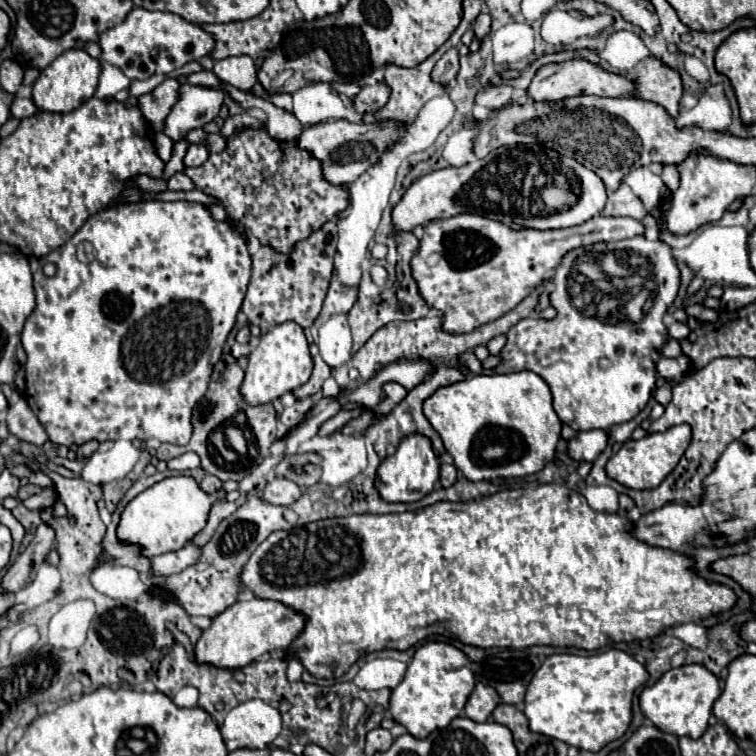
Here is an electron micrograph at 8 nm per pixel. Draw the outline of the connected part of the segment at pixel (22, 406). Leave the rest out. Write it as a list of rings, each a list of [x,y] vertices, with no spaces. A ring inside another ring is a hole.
[[[23,397],[17,403],[9,405],[7,427],[9,427],[9,433],[21,441],[27,441],[33,445],[43,445],[47,441],[47,433],[43,425],[39,425],[39,419],[35,417],[35,413],[31,411],[31,407]]]

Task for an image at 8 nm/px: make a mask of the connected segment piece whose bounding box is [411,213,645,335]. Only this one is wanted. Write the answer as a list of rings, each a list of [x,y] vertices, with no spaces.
[[[459,213],[449,219],[429,221],[419,247],[411,259],[411,273],[419,295],[429,307],[443,313],[441,329],[447,333],[469,333],[509,313],[521,303],[565,253],[599,241],[619,241],[643,235],[645,227],[631,217],[595,215],[589,221],[567,229],[509,229],[483,215]]]

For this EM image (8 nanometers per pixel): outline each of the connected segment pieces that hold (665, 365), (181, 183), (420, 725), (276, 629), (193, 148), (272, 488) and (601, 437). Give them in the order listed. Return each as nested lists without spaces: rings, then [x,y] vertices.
[[[683,353],[679,357],[675,357],[675,359],[663,357],[663,359],[657,361],[657,373],[659,373],[659,377],[667,377],[667,379],[673,379],[673,381],[679,381],[683,377],[683,373],[687,375],[691,369],[693,369],[693,363]]]
[[[179,171],[179,173],[175,173],[173,177],[167,179],[167,189],[171,189],[171,191],[191,191],[191,189],[195,189],[195,185],[183,171]]]
[[[427,641],[415,651],[405,677],[391,691],[389,713],[393,709],[393,719],[401,723],[413,737],[423,739],[431,731],[449,725],[451,719],[455,719],[463,711],[463,705],[467,703],[473,687],[475,675],[471,671],[469,657],[451,643]]]
[[[242,591],[237,603],[217,615],[207,631],[203,631],[195,655],[203,663],[211,663],[223,669],[243,669],[245,665],[257,661],[263,653],[277,649],[287,649],[303,631],[307,617],[281,601],[261,599],[249,591]]]
[[[197,143],[197,145],[189,145],[187,147],[187,153],[183,157],[183,165],[185,167],[199,167],[203,165],[203,161],[209,157],[209,151],[203,143]]]
[[[273,477],[269,479],[263,487],[263,499],[267,503],[273,503],[273,505],[291,505],[295,503],[299,497],[301,497],[301,487],[289,479],[279,479],[279,477]]]
[[[591,429],[591,431],[579,431],[577,437],[569,441],[569,455],[577,461],[595,461],[599,453],[607,447],[609,431],[605,429]]]

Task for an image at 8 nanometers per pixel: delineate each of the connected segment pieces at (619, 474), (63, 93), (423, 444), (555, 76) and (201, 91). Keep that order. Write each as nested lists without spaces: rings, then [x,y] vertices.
[[[677,425],[677,427],[671,427],[663,433],[649,433],[639,441],[629,439],[609,459],[607,475],[631,489],[653,489],[675,469],[675,465],[679,463],[679,459],[685,453],[685,449],[689,447],[689,441],[691,441],[691,427],[689,425]]]
[[[69,49],[63,55],[59,55],[47,69],[41,71],[39,79],[33,85],[33,101],[43,111],[69,113],[95,95],[99,75],[101,75],[101,61],[99,59],[91,57],[83,49]]]
[[[415,433],[415,435],[407,435],[399,443],[397,451],[379,465],[375,487],[379,489],[379,493],[385,501],[411,503],[411,501],[419,501],[421,497],[431,493],[435,489],[437,481],[439,481],[439,457],[435,455],[431,441],[425,435]]]
[[[569,59],[563,63],[543,65],[535,73],[535,77],[529,85],[529,97],[533,101],[561,101],[563,97],[573,97],[579,93],[595,93],[601,97],[625,97],[625,95],[633,95],[635,89],[637,89],[637,83],[631,81],[629,77],[609,73],[609,71],[601,69],[599,65],[585,61],[585,59]]]
[[[183,83],[179,89],[177,103],[165,117],[163,133],[173,141],[185,139],[185,135],[191,129],[203,127],[205,123],[217,117],[223,105],[223,99],[225,99],[223,89]]]

